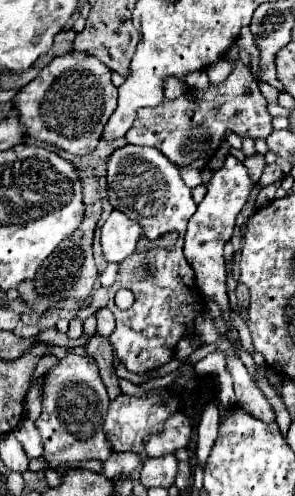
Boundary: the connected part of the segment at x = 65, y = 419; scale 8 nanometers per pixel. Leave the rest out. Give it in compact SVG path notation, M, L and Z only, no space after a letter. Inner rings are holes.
M69 354L50 369L44 382L42 414L36 420L36 428L40 430L44 444L44 460L50 464L50 468L60 468L92 458L102 462L108 460L112 448L102 430L108 402L108 392L100 380L96 362L91 357Z

